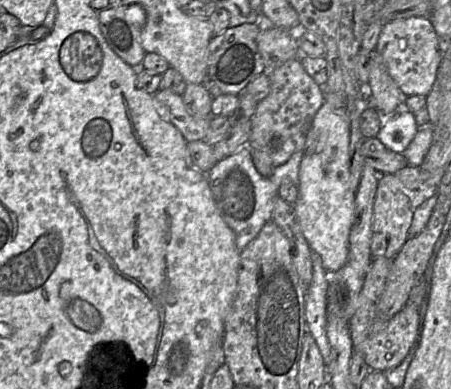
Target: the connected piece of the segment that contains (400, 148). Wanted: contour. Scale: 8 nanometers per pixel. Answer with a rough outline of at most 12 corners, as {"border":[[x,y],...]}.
{"border":[[399,110],[383,118],[377,139],[403,153],[419,127],[414,114]]}

